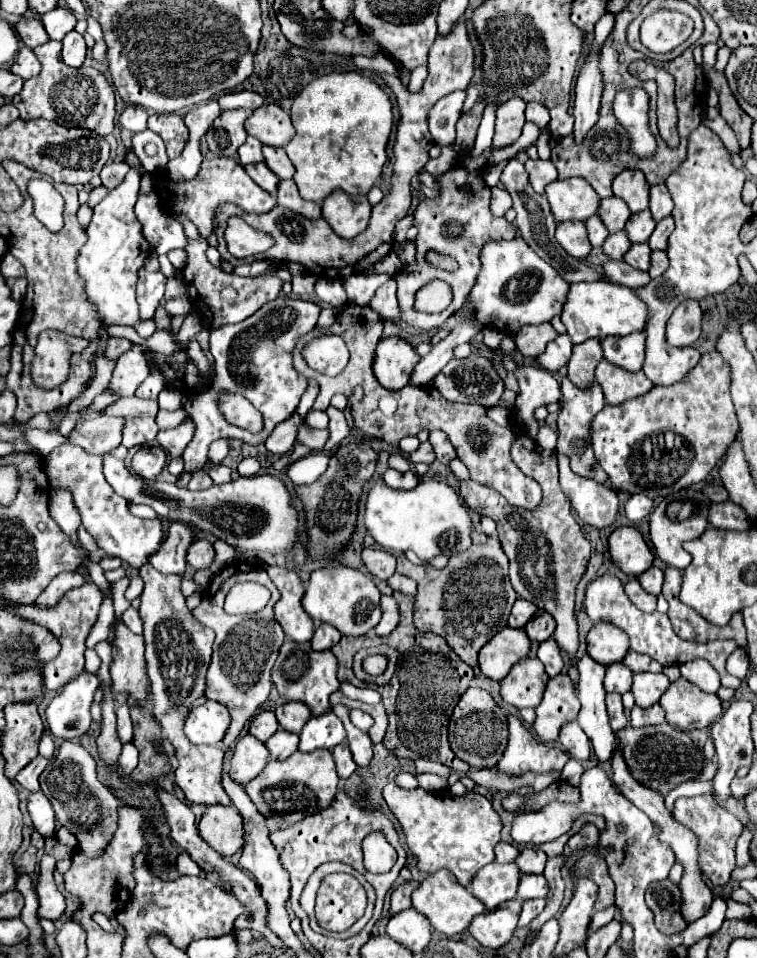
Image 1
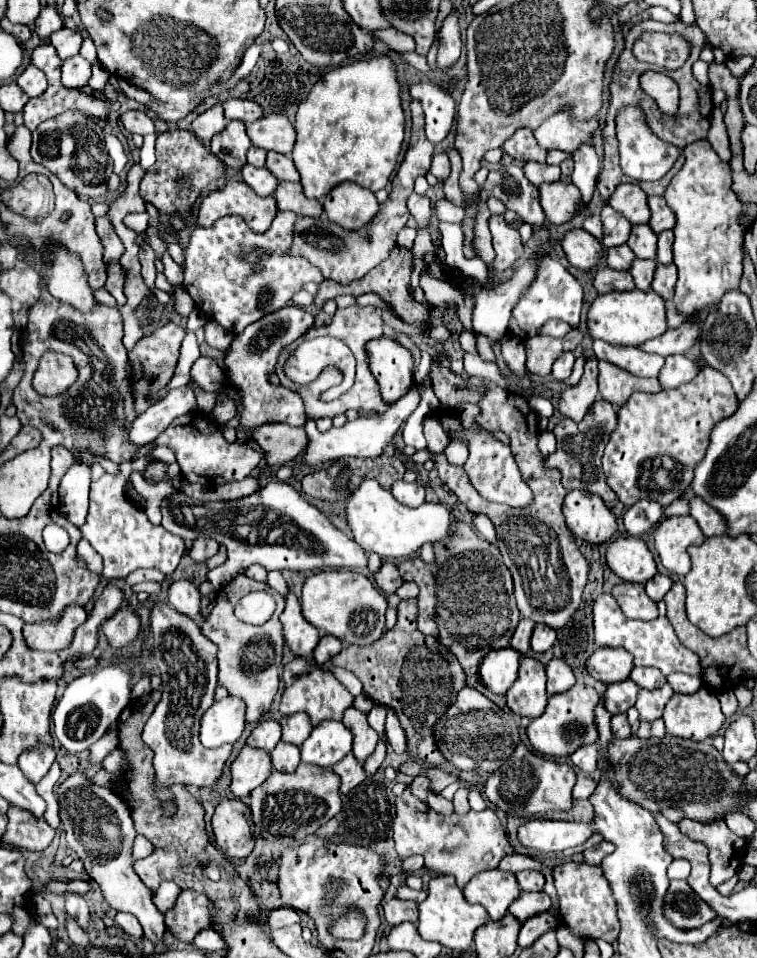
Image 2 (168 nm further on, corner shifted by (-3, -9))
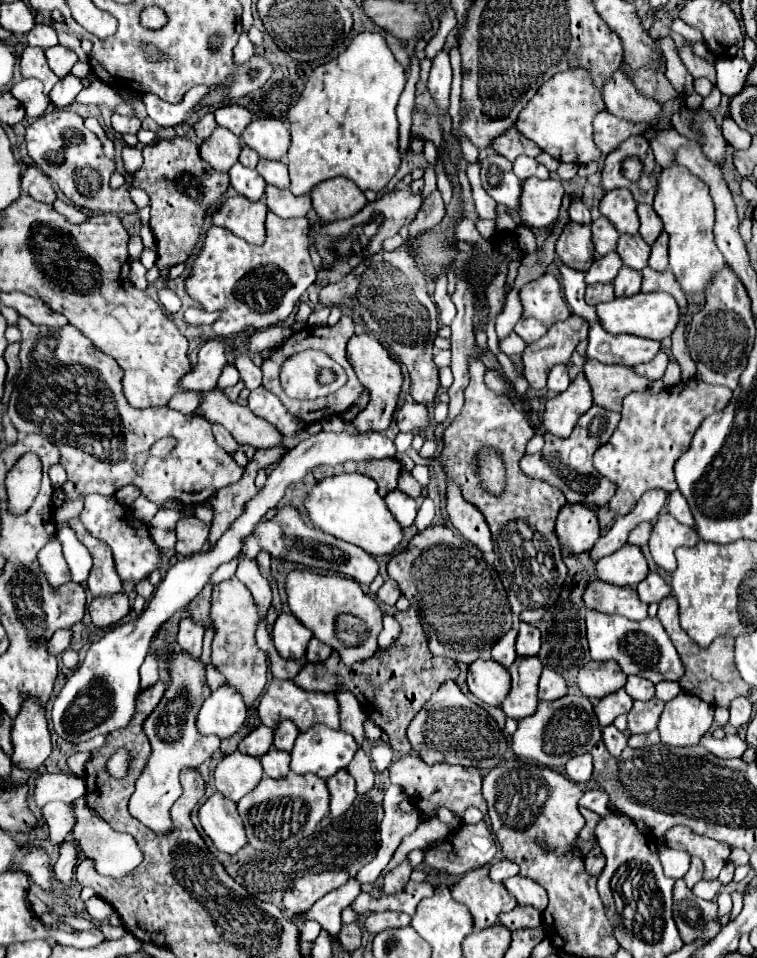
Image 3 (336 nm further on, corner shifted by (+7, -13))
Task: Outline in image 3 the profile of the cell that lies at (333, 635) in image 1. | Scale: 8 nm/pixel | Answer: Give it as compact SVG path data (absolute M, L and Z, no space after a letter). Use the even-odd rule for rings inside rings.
M312 638L308 644L308 650L306 650L306 660L308 662L324 662L330 656L330 652L332 652L332 648L328 648L320 640Z

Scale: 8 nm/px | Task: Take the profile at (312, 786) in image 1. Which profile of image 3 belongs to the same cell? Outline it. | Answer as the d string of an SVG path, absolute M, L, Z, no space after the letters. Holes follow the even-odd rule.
M290 772L286 778L262 778L260 784L248 792L238 802L238 812L246 828L248 844L258 850L272 850L278 840L284 844L296 844L304 836L312 834L318 822L328 814L328 788L326 780L312 774L294 774Z

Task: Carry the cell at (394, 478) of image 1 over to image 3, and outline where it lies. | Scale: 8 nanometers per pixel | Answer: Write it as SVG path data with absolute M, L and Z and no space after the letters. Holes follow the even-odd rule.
M394 490L386 496L386 504L388 504L388 510L394 514L394 518L402 524L402 526L412 526L414 522L414 516L416 516L416 500L410 498L408 494L404 494L402 490Z

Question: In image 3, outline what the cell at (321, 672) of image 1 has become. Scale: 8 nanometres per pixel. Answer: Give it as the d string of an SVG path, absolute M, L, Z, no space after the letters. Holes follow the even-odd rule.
M276 678L268 684L266 694L262 696L258 706L258 716L262 724L266 724L268 728L276 728L278 722L290 718L302 732L316 722L322 722L330 728L338 728L338 714L340 714L340 704L336 702L334 692L306 692L292 680L276 680Z

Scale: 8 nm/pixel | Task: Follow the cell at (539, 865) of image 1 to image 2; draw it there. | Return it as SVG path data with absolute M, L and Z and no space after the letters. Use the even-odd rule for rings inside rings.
M524 870L520 874L516 874L518 878L518 884L524 892L542 892L544 890L544 876L540 872L532 872L532 870Z

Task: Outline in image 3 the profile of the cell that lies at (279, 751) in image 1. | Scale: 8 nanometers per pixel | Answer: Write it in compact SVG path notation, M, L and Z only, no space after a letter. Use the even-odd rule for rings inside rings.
M270 748L262 758L262 768L270 778L284 778L290 772L290 754L278 748Z

